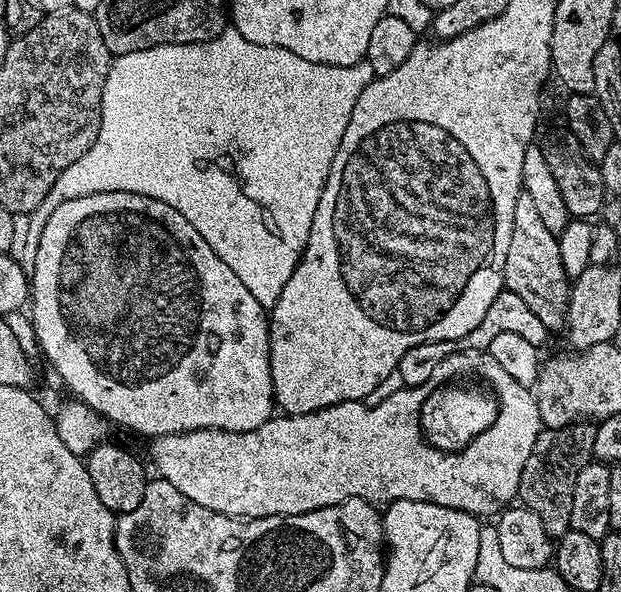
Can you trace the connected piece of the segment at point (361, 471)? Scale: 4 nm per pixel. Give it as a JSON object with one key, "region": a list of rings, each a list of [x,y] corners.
{"region":[[[462,349],[453,353],[448,358],[448,369],[454,373],[470,373],[473,369],[482,369],[482,377],[486,381],[491,381],[492,393],[498,401],[498,414],[495,422],[482,434],[477,435],[470,443],[458,452],[446,452],[432,446],[422,434],[422,427],[419,421],[419,413],[422,407],[424,393],[418,387],[405,387],[400,391],[396,391],[394,395],[389,395],[382,403],[376,406],[367,406],[361,401],[345,401],[339,405],[333,405],[327,409],[317,409],[311,413],[301,413],[300,415],[284,415],[279,419],[271,419],[265,421],[260,429],[252,431],[244,431],[243,433],[234,434],[232,431],[224,431],[223,429],[197,429],[196,431],[188,431],[181,435],[164,435],[163,437],[155,437],[149,442],[150,457],[154,460],[154,469],[159,478],[168,483],[172,483],[176,487],[176,491],[180,491],[184,495],[188,495],[188,499],[192,499],[192,503],[200,503],[200,507],[208,507],[215,509],[220,515],[228,515],[229,517],[271,517],[272,515],[300,515],[307,513],[313,509],[320,507],[328,507],[335,505],[341,501],[346,501],[349,497],[359,497],[371,503],[389,503],[399,501],[400,499],[408,499],[409,501],[427,501],[428,503],[436,503],[440,507],[448,507],[456,511],[464,511],[472,514],[473,517],[485,519],[486,516],[497,515],[507,508],[517,498],[518,488],[520,487],[520,475],[524,471],[524,463],[532,454],[532,449],[536,444],[536,439],[544,429],[542,420],[540,419],[540,407],[538,406],[538,398],[527,386],[516,383],[516,379],[512,379],[512,375],[507,375],[504,367],[496,359],[492,359],[492,355],[488,351],[475,351],[473,349]]]}

